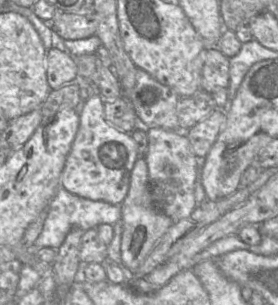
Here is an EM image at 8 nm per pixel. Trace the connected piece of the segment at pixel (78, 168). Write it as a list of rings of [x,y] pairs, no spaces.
[[[96,53],[74,58],[79,79],[88,81],[94,87],[94,93],[78,110],[79,127],[61,174],[61,187],[83,198],[121,205],[128,193],[130,175],[139,157],[137,144],[130,133],[118,130],[105,119],[105,100],[92,83],[92,75],[98,66]]]

